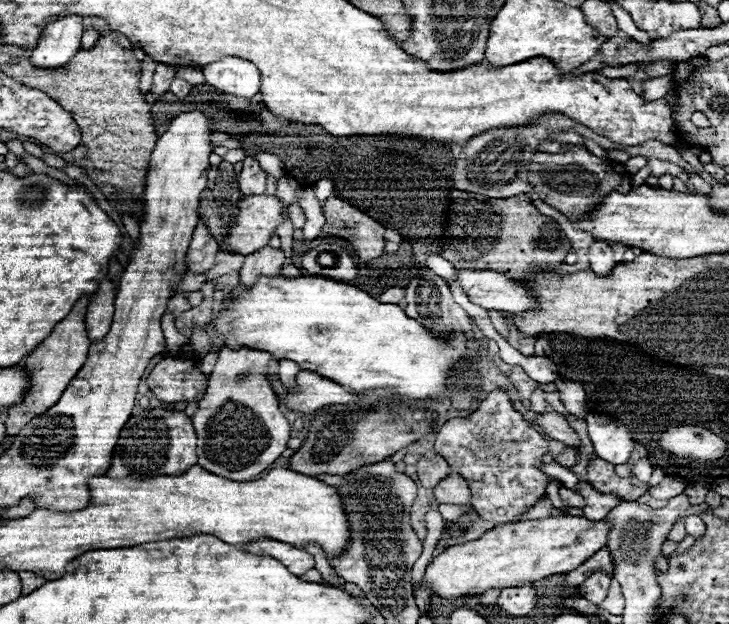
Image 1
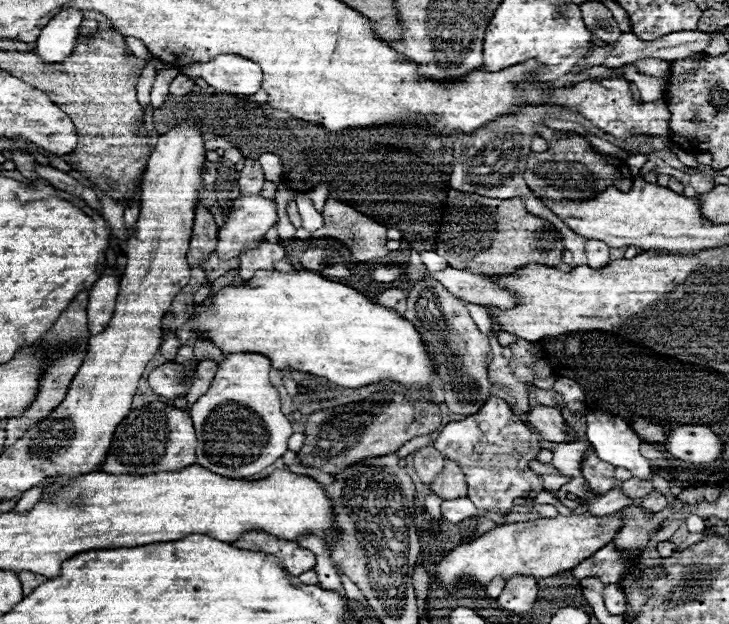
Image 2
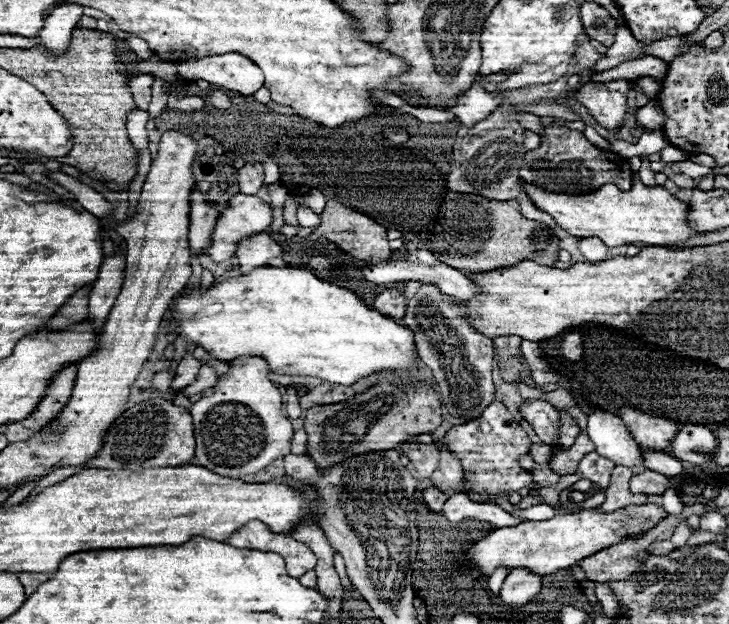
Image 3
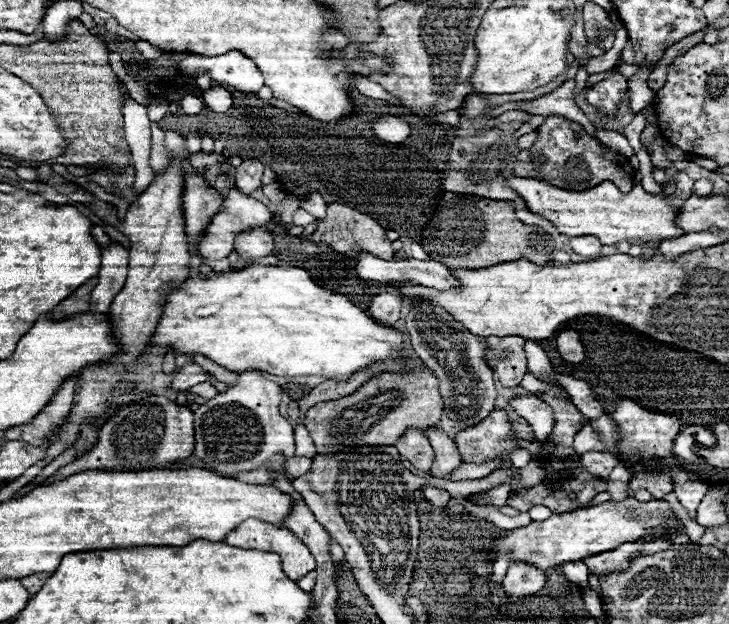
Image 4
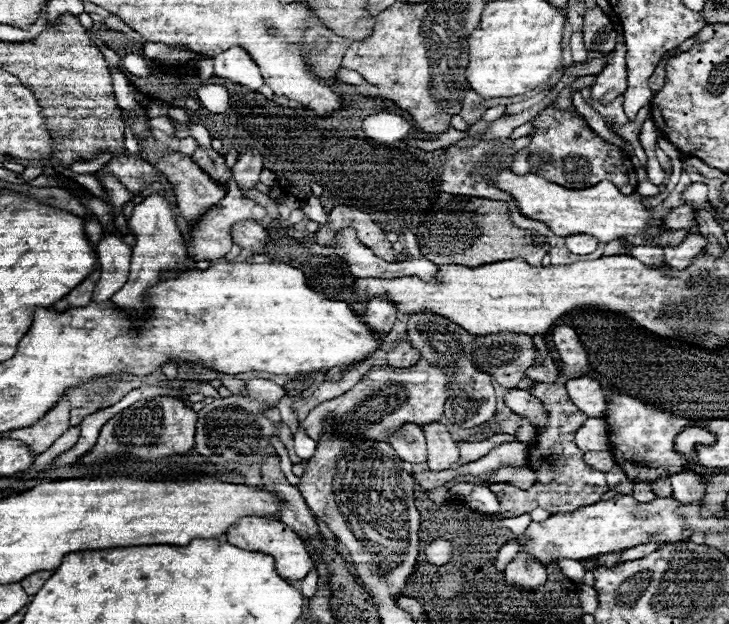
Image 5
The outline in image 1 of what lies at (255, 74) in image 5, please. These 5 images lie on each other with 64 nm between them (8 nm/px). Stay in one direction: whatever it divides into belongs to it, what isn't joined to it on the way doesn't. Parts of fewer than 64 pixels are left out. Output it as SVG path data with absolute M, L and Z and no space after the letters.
M226 56L218 62L212 62L196 70L200 70L206 82L220 92L242 98L252 98L254 94L260 92L260 72L252 62L244 58Z

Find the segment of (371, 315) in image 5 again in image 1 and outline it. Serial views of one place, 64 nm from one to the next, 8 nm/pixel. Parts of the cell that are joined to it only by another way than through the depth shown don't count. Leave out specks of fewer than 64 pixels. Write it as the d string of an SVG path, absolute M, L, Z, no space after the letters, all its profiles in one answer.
M388 288L378 300L384 304L400 304L404 300L404 288Z

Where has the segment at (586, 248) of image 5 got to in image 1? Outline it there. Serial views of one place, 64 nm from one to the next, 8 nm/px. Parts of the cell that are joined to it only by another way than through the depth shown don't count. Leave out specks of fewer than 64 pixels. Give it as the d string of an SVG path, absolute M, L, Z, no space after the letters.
M592 242L590 246L590 268L598 276L608 276L608 272L614 268L616 260L612 254L612 248L606 242Z

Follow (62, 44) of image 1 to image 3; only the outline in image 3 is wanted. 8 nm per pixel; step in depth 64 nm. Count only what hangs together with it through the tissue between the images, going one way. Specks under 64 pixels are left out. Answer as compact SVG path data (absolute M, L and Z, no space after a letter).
M60 4L46 16L44 28L40 30L40 38L48 52L62 54L68 48L72 30L78 26L80 16L82 8L78 4Z

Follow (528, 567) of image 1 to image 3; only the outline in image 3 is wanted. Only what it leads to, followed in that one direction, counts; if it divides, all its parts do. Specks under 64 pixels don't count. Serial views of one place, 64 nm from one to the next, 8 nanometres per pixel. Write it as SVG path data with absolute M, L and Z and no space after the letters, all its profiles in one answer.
M630 504L618 508L616 512L602 512L600 508L590 508L574 514L556 514L554 518L542 522L528 520L512 528L498 528L480 542L476 542L468 552L464 552L464 556L468 556L468 560L472 560L476 568L480 568L486 576L490 576L498 566L506 566L508 570L530 568L532 572L544 576L568 568L578 560L584 560L612 544L620 544L628 536L644 534L666 516L668 512L660 504Z

